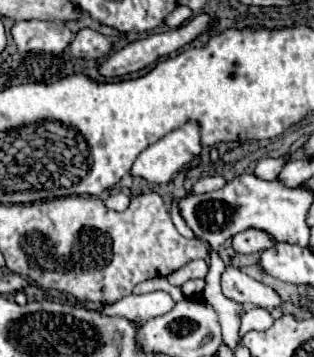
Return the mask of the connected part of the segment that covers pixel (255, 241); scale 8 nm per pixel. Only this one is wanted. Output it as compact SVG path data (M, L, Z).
M258 229L242 231L232 239L232 249L236 253L258 253L258 251L270 249L272 245L274 241L264 231L258 231Z

